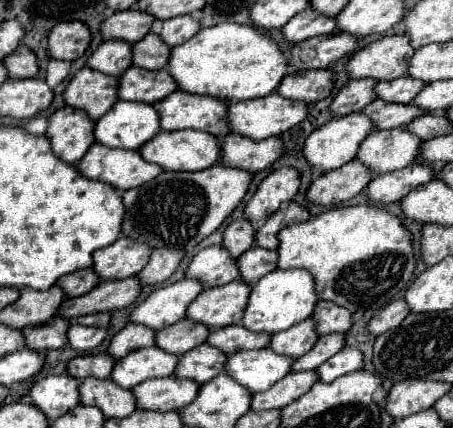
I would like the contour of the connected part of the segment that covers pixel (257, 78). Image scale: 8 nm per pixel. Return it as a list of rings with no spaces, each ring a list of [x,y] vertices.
[[[237,23],[201,29],[187,43],[173,47],[167,63],[167,71],[175,79],[177,89],[191,95],[211,95],[227,103],[269,95],[285,77],[287,67],[287,59],[277,43],[265,37],[259,29]]]

